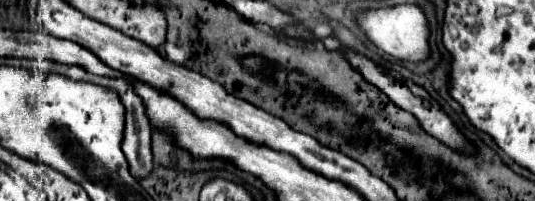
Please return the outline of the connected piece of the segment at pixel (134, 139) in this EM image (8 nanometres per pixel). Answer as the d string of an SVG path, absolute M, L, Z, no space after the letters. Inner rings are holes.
M127 117L125 137L123 137L123 153L129 161L131 173L139 179L145 177L153 167L151 155L151 123L147 117Z

